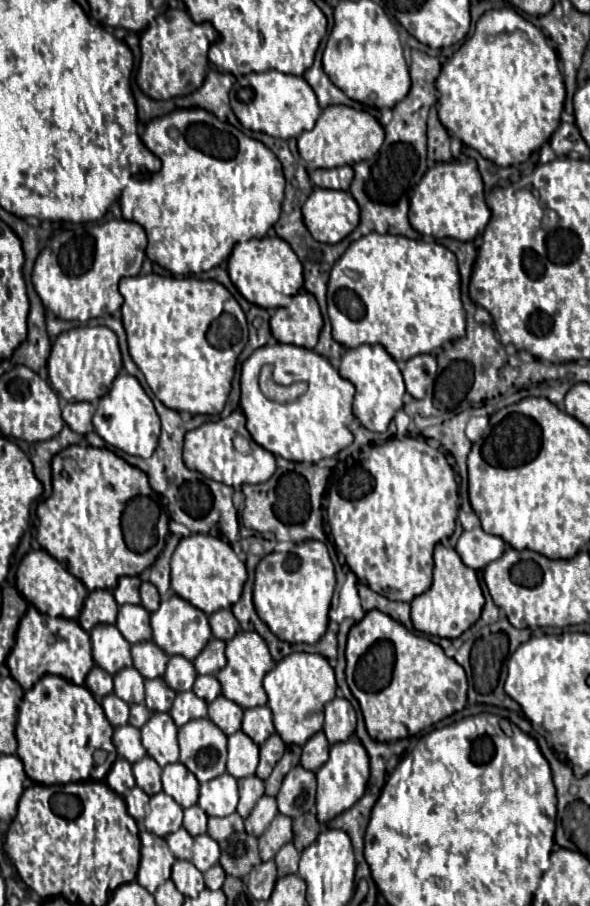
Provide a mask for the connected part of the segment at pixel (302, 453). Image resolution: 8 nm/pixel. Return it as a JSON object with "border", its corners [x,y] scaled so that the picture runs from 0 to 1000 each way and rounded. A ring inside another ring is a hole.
{"border":[[[464,379],[434,385],[410,403],[407,427],[410,427],[407,449],[420,462],[417,474],[424,476],[427,485],[458,500],[475,502],[488,509],[539,511],[542,507],[563,504],[597,489],[597,478],[590,469],[600,465],[597,458],[600,425],[590,418],[576,416],[573,409],[559,403],[559,398],[529,385],[485,379]],[[451,401],[464,403],[468,423],[488,425],[492,421],[519,421],[522,432],[512,438],[505,438],[505,443],[495,445],[454,443],[437,427],[437,414],[444,403]]]}

